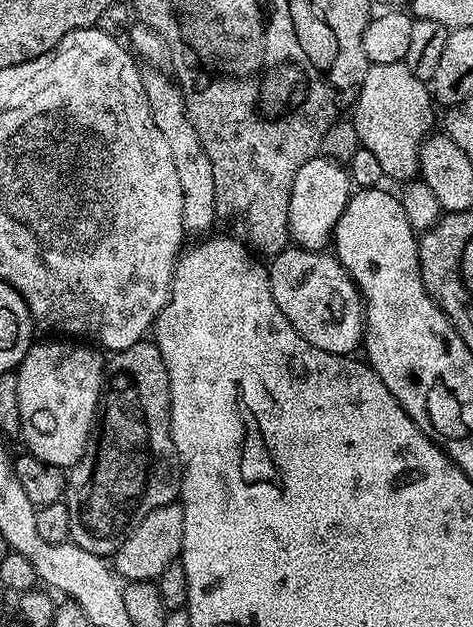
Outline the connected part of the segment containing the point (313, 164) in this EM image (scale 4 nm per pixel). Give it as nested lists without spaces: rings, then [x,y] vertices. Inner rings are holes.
[[[322,156],[309,159],[299,168],[291,186],[289,235],[292,243],[309,252],[320,252],[330,243],[335,226],[349,204],[353,188],[348,169],[337,161]]]

